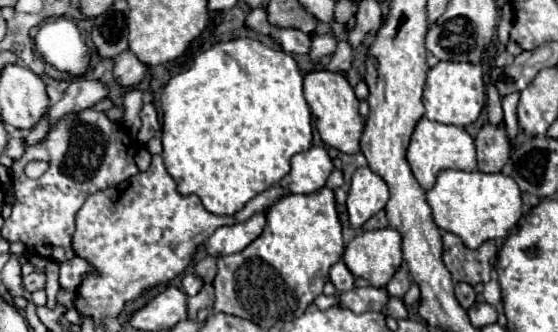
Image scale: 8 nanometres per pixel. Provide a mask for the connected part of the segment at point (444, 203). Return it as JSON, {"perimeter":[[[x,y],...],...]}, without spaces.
{"perimeter":[[[441,170],[437,182],[427,190],[427,202],[433,210],[433,222],[439,230],[451,232],[467,244],[467,248],[479,248],[485,240],[507,238],[507,234],[517,226],[523,216],[521,192],[515,180],[505,174],[483,174],[461,172],[461,170]]]}

